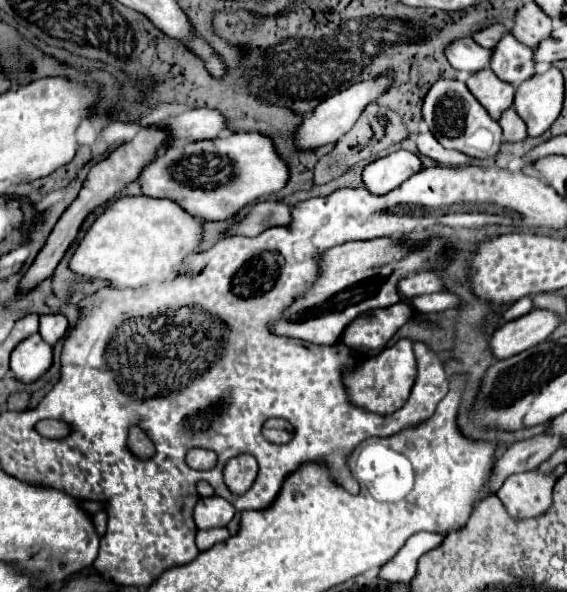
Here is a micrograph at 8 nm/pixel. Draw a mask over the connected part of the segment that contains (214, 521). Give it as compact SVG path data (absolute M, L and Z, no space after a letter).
M205 497L203 503L205 503L205 507L201 507L201 499L199 499L195 513L193 513L197 529L225 527L235 515L233 505L221 497Z

